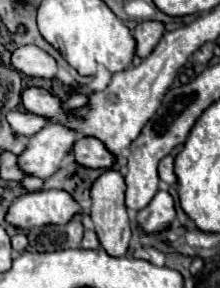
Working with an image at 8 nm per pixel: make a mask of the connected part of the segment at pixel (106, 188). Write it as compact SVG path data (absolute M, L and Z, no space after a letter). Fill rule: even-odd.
M108 169L104 171L92 185L90 195L92 195L92 223L94 229L98 233L100 245L106 249L106 253L114 255L114 257L122 257L128 251L128 243L130 243L130 235L132 235L132 223L128 217L128 209L124 205L124 191L126 191L126 183L124 183L124 175L120 171Z

